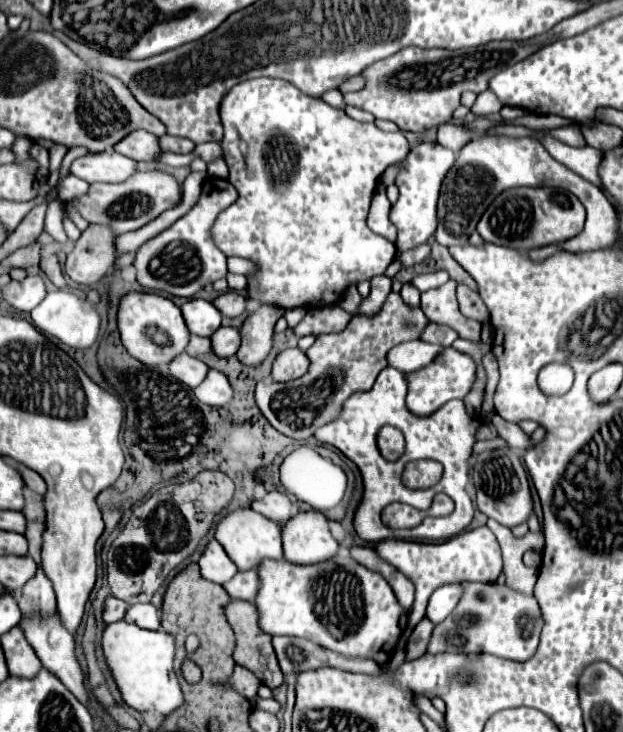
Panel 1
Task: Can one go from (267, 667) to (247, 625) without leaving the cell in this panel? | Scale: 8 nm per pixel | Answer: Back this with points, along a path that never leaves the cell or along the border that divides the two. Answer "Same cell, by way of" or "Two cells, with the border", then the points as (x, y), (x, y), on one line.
Same cell, by way of (257, 666)

